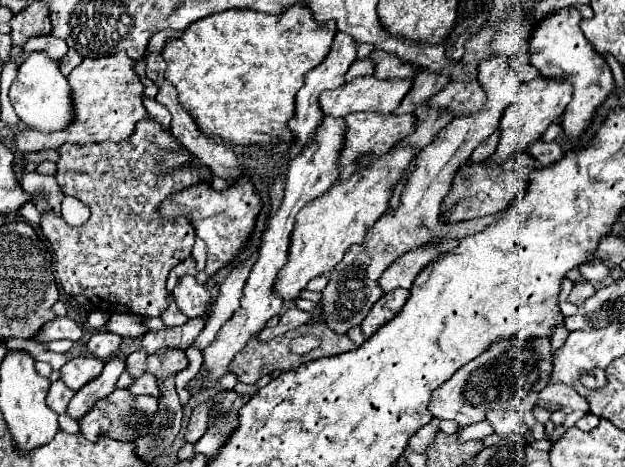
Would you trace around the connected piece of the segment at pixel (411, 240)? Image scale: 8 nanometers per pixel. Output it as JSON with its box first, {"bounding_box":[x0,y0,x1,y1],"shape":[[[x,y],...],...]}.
{"bounding_box":[320,57,520,335],"shape":[[[492,57],[492,59],[482,61],[482,65],[478,67],[478,81],[486,93],[484,109],[480,109],[478,113],[460,115],[460,117],[452,119],[434,137],[434,141],[418,153],[416,165],[414,165],[412,173],[408,175],[408,181],[406,181],[404,191],[400,195],[398,207],[384,213],[366,231],[364,241],[358,245],[352,245],[346,251],[344,259],[332,269],[330,281],[328,281],[326,289],[322,291],[320,313],[322,313],[324,323],[334,333],[338,333],[338,335],[348,333],[348,329],[362,323],[362,319],[368,315],[368,309],[384,295],[382,287],[378,285],[378,279],[380,279],[382,271],[394,259],[398,259],[400,255],[404,255],[404,253],[408,253],[420,245],[432,243],[436,239],[462,239],[466,235],[474,235],[474,233],[483,231],[486,226],[500,219],[503,211],[496,215],[488,215],[455,224],[442,224],[438,221],[440,205],[442,205],[442,201],[444,201],[444,197],[452,185],[452,177],[454,177],[458,165],[462,165],[472,155],[472,151],[476,149],[476,145],[480,141],[484,141],[488,135],[492,135],[498,129],[498,123],[500,123],[504,109],[508,105],[512,105],[514,101],[518,101],[520,79],[518,79],[516,71],[510,69],[508,57]]]}

